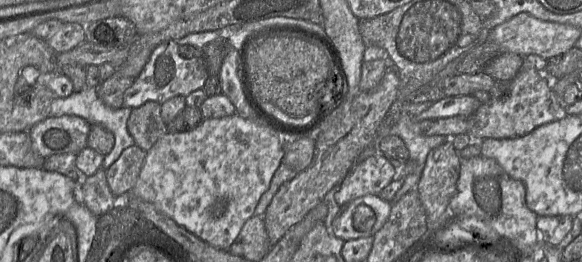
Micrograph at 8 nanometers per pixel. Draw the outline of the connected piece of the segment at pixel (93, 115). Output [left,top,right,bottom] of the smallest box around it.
[50,86,135,170]

